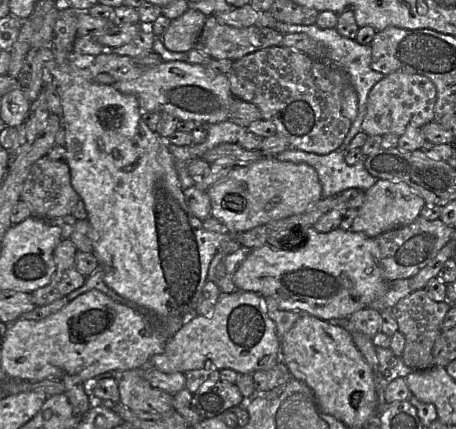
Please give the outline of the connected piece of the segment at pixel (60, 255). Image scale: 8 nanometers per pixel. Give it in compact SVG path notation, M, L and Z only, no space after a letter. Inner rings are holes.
M63 239L54 251L56 272L50 283L32 293L37 307L51 304L82 287L87 277L76 268L77 248L70 239Z

